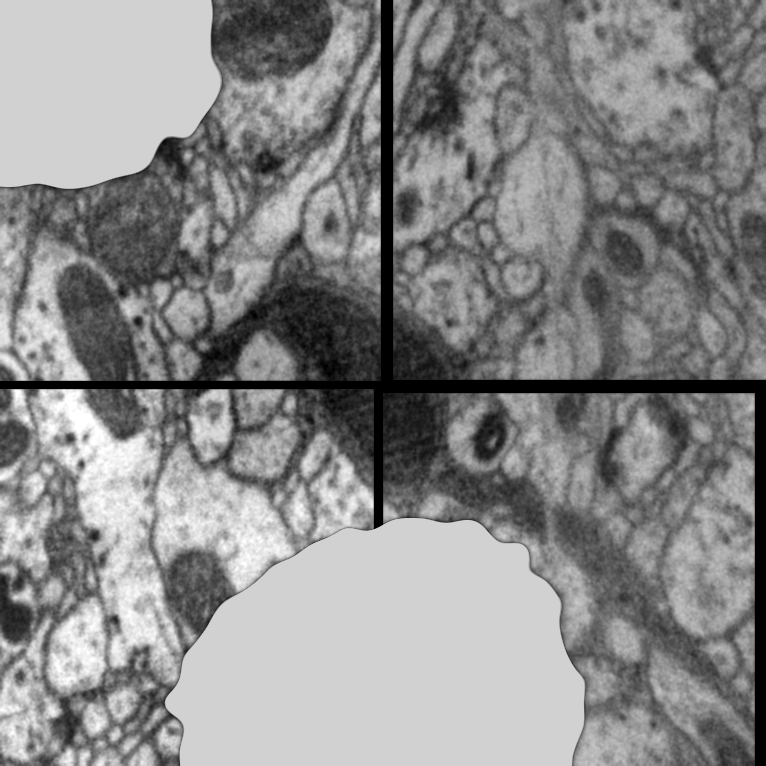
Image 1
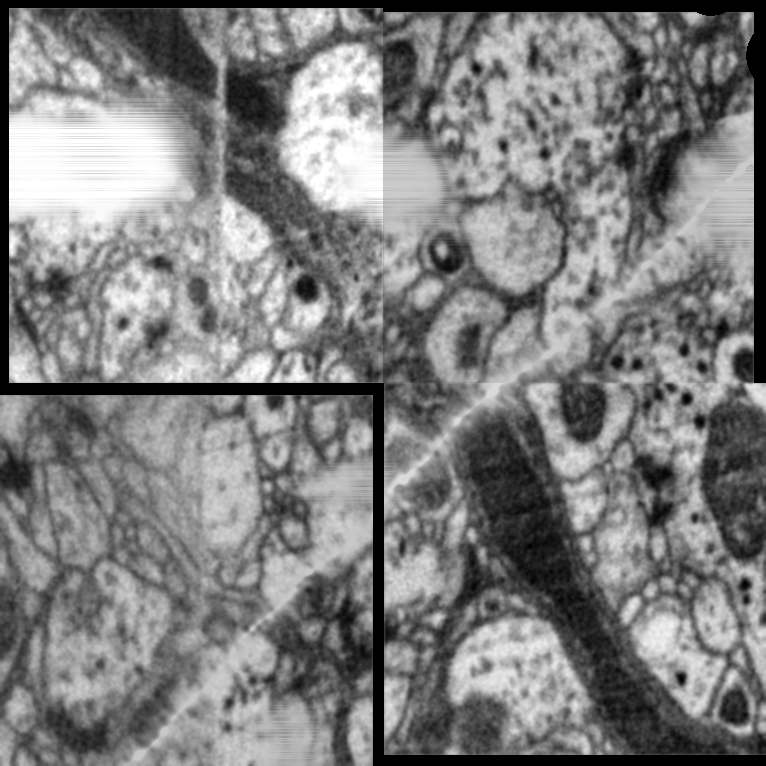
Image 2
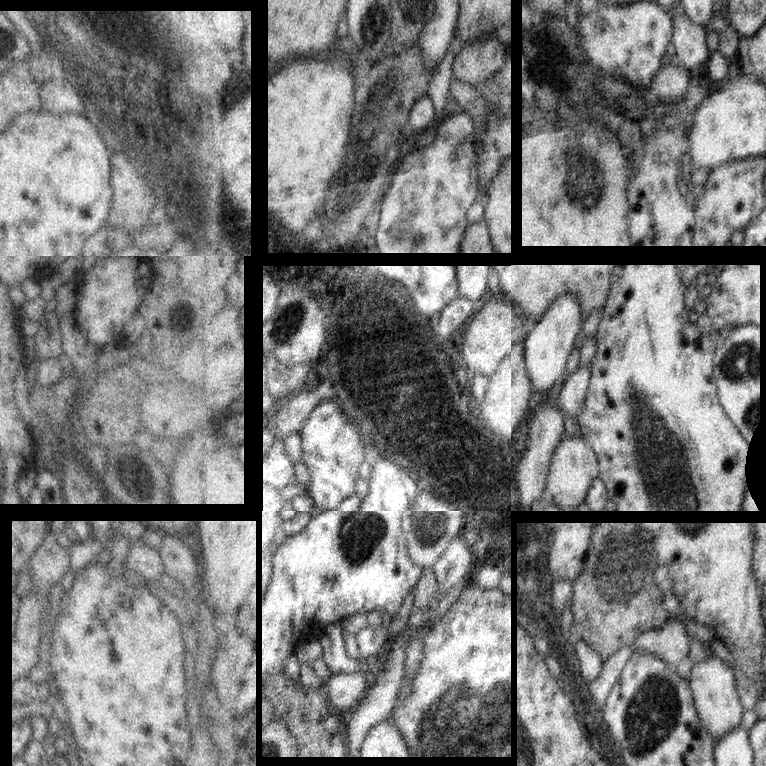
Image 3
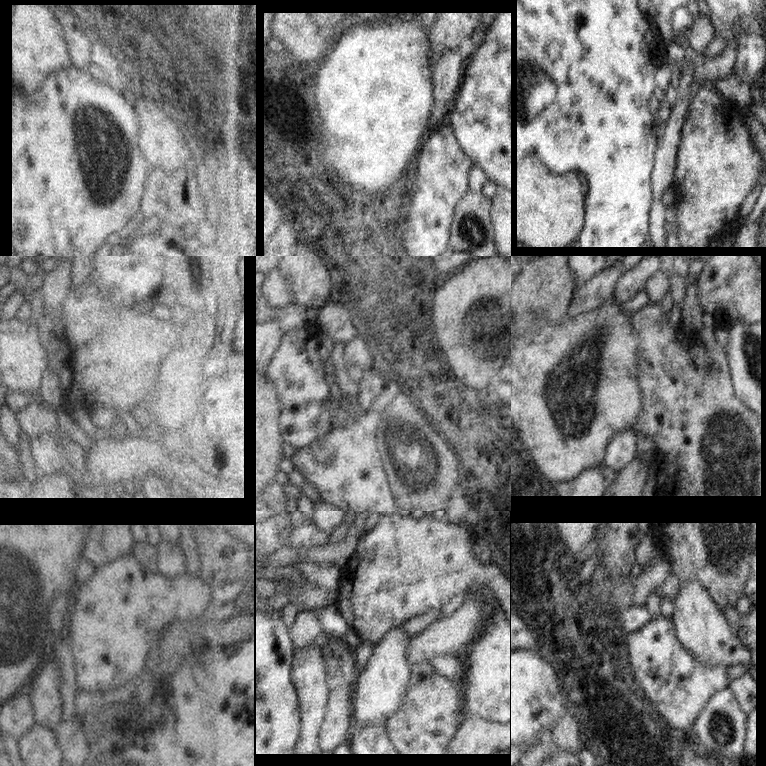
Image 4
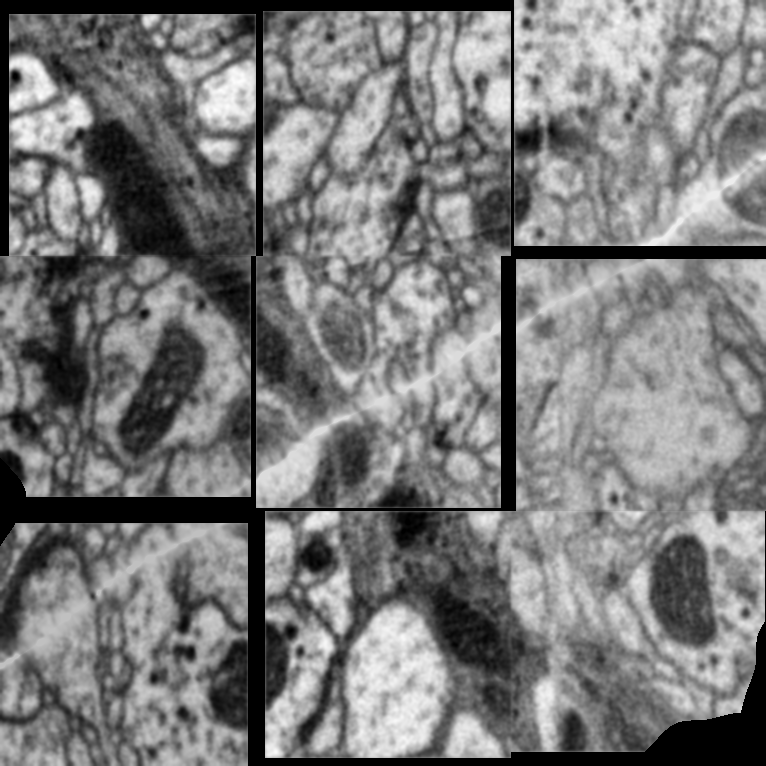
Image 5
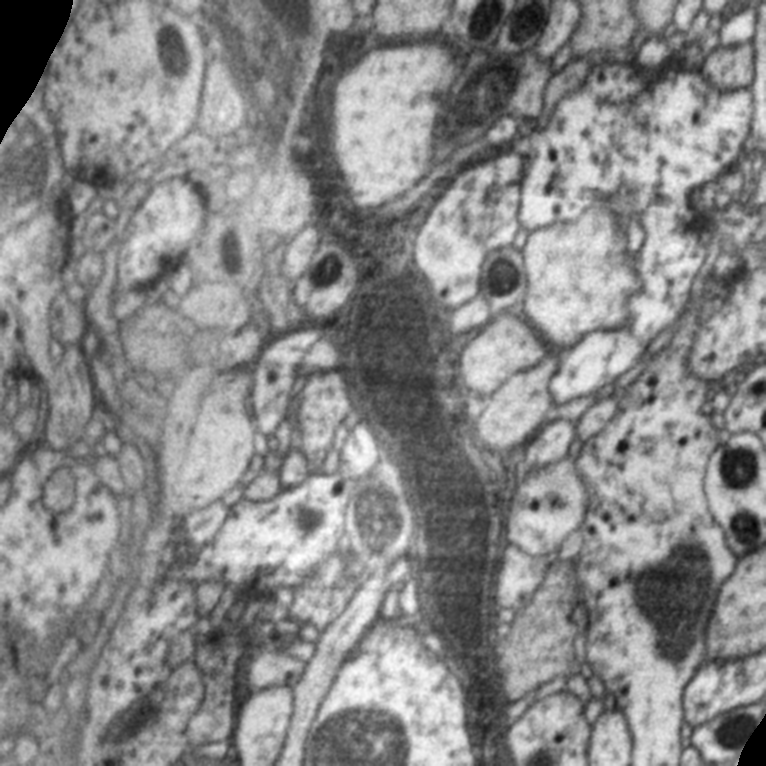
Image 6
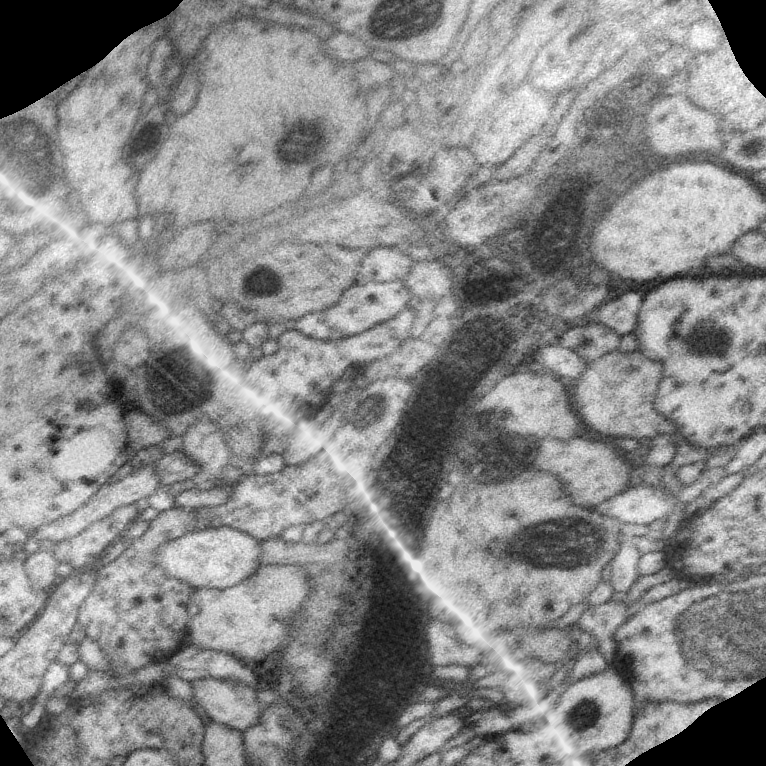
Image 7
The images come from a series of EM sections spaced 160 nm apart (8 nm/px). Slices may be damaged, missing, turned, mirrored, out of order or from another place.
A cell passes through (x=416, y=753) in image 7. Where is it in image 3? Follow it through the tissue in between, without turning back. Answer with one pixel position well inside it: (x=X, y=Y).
(x=714, y=684)

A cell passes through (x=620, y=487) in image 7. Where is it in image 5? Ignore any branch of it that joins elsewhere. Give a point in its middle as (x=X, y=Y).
(x=194, y=480)

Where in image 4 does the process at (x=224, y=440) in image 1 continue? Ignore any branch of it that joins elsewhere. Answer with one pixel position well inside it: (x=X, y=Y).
(x=563, y=65)

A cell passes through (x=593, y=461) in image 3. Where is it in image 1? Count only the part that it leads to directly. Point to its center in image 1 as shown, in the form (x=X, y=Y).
(x=186, y=313)

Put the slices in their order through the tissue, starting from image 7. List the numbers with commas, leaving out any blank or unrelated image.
7, 5, 4, 2, 6, 3, 1

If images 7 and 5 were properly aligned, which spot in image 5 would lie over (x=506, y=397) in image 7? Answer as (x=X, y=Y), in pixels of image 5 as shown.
(x=291, y=470)

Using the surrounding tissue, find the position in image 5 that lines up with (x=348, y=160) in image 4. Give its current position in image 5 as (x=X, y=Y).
(x=443, y=607)

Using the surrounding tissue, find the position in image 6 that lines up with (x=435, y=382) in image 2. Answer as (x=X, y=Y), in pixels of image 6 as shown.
(x=455, y=387)

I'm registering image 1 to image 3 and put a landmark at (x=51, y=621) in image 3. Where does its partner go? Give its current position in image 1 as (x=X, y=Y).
(x=718, y=125)

